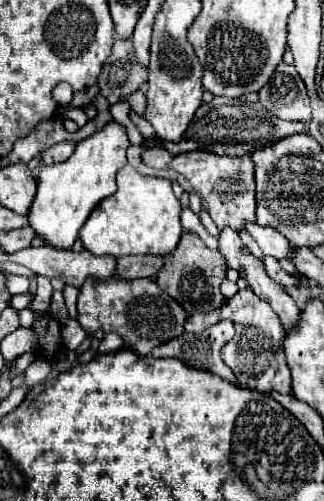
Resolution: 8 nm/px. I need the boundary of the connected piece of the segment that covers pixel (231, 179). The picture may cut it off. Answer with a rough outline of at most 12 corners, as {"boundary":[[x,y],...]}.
{"boundary":[[166,155],[218,227],[254,221],[250,155]]}

